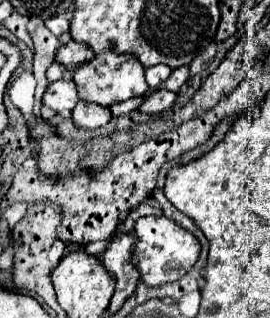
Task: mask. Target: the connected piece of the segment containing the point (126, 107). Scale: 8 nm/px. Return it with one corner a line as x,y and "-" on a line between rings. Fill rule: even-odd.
129,99
129,101
121,101
121,103
115,103
115,105
111,105
109,109
111,109
111,113
115,115
115,117
119,117
119,115
127,115
127,113
131,113
131,111
135,111
135,109
139,109
139,103
143,103
145,99

